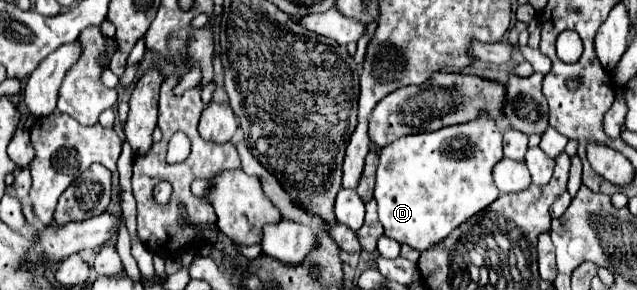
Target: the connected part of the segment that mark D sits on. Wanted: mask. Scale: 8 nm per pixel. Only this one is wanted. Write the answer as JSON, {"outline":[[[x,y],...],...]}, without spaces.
{"outline":[[[484,115],[472,123],[452,125],[432,133],[398,137],[396,141],[380,149],[380,163],[376,173],[374,199],[378,201],[378,215],[384,233],[400,245],[410,245],[420,253],[436,247],[438,241],[444,241],[466,219],[480,213],[498,199],[498,189],[492,181],[492,169],[500,159],[502,133],[496,129],[496,123]]]}

